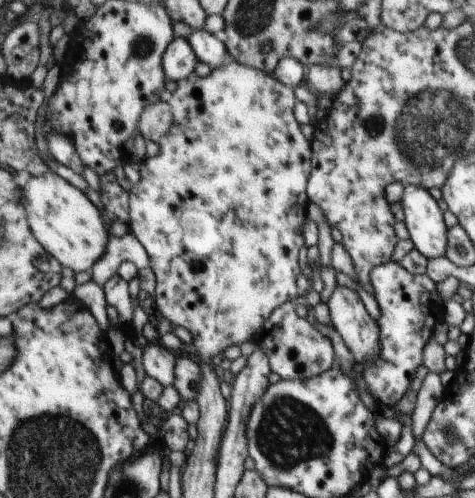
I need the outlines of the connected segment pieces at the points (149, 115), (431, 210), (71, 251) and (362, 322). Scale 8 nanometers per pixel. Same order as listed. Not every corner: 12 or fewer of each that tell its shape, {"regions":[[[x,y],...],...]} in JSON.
{"regions":[[[161,101],[146,108],[139,129],[159,144],[169,134],[174,116]],[[405,185],[409,239],[426,259],[446,252],[445,224],[427,190]],[[53,172],[19,198],[64,267],[92,270],[112,237],[85,192]],[[355,290],[328,302],[357,364],[379,356],[379,332]]]}

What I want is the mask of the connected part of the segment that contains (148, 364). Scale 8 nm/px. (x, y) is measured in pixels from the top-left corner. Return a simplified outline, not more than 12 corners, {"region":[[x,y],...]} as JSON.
{"region":[[160,342],[142,349],[146,375],[174,385],[177,358]]}

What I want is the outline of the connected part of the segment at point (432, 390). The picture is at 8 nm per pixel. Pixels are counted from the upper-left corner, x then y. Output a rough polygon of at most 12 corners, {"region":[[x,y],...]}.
{"region":[[428,371],[411,412],[414,440],[419,440],[445,386],[440,373]]}

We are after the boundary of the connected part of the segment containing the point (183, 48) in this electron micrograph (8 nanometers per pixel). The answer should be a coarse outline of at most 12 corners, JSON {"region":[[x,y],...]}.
{"region":[[177,37],[163,66],[181,82],[196,72],[198,54],[187,38]]}

